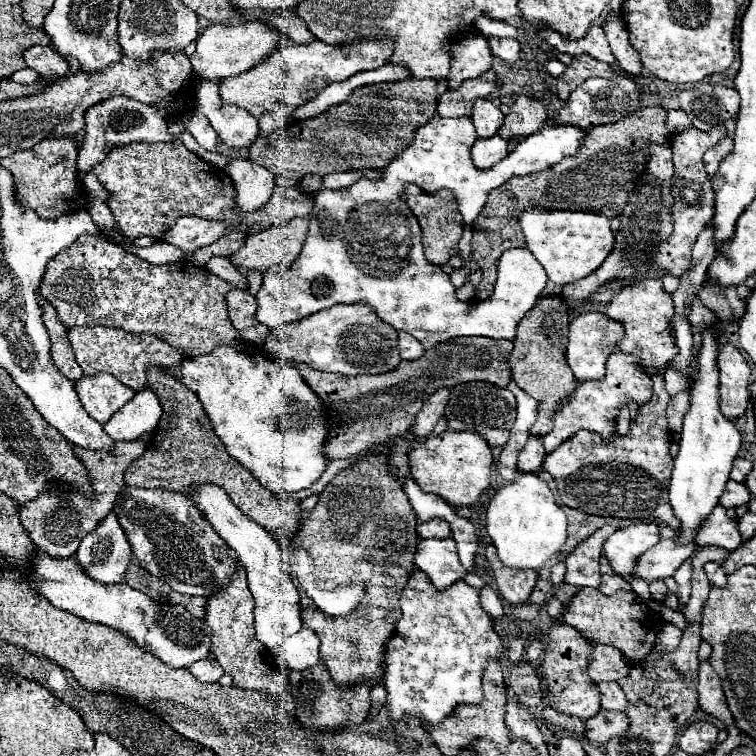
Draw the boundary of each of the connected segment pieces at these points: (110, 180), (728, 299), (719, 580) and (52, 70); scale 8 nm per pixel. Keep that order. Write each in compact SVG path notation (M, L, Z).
M180 140L114 146L106 158L96 164L96 176L112 192L108 208L114 214L120 234L126 238L162 238L162 232L166 232L178 216L240 222L240 210L236 210L234 204L236 190L230 176L186 150Z
M708 282L698 292L700 302L710 308L718 320L722 322L738 322L744 314L744 300L738 298L736 290L718 290L718 286L710 286Z
M708 562L704 566L704 570L706 570L706 576L708 576L710 584L714 584L718 588L722 588L726 584L726 572L722 570L722 564L720 562Z
M32 46L32 48L24 50L22 56L24 56L26 64L46 80L64 78L70 70L68 62L52 46Z

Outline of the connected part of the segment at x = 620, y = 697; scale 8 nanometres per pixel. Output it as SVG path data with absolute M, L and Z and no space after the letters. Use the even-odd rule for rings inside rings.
M600 682L598 686L602 690L602 708L620 710L620 712L628 710L624 690L622 690L622 686L618 682Z

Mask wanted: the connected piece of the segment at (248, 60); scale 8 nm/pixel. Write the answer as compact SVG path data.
M264 22L212 24L196 38L196 52L190 56L190 64L198 80L220 82L228 76L242 74L252 66L256 66L260 60L270 56L282 44L282 40L284 40L284 34Z

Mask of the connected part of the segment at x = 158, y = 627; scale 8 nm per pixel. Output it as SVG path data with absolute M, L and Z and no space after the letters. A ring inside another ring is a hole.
M38 552L34 558L30 582L34 584L36 592L46 596L56 608L68 610L88 622L98 622L122 632L144 652L158 656L164 664L172 668L190 668L194 662L210 654L212 630L202 618L192 616L180 604L156 604L150 596L132 590L126 584L102 586L84 574L74 556L68 560L56 560L44 552Z

